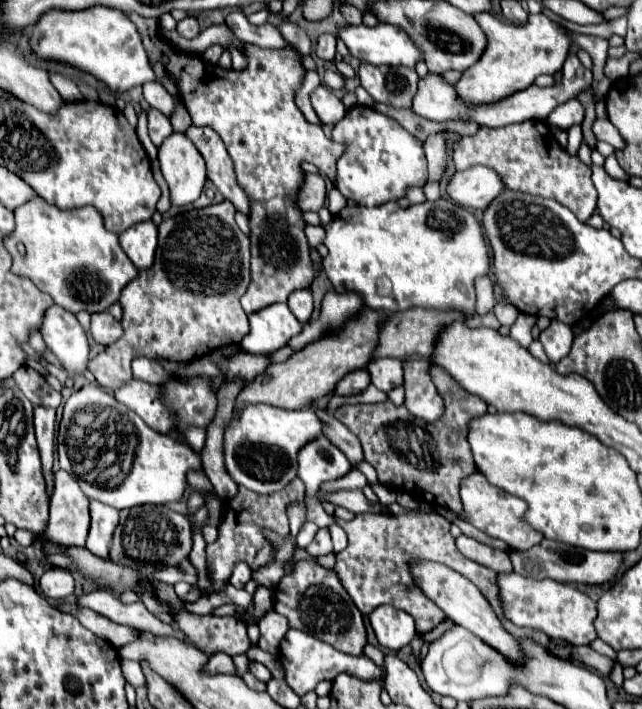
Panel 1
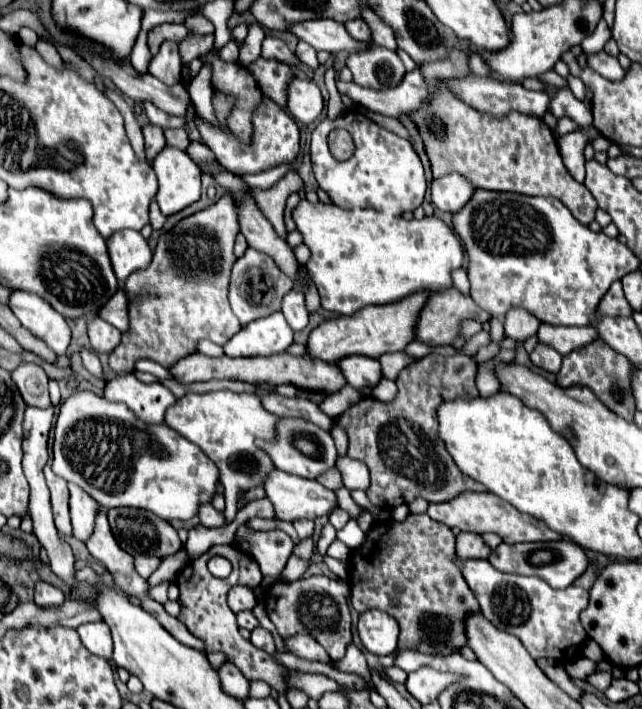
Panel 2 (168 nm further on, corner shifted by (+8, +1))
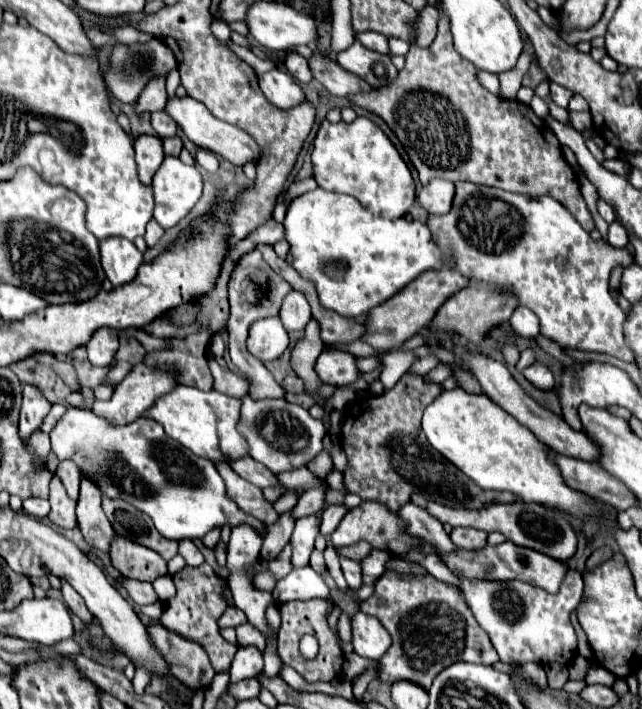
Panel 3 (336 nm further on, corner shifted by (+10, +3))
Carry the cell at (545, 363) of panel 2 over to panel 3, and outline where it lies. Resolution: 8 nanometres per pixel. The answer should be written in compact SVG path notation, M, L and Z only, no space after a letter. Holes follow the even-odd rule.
M534 362L534 364L532 364L530 368L526 368L522 374L524 374L524 378L526 378L530 384L534 384L538 390L548 392L548 390L554 390L554 388L556 388L556 382L554 382L554 376L552 376L550 368L546 368L546 366L540 364L540 362Z

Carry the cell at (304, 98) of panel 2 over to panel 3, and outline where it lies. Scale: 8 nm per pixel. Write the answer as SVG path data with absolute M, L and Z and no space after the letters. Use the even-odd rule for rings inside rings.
M272 68L270 72L260 76L260 90L264 92L266 100L278 108L294 108L306 100L302 86L282 68Z

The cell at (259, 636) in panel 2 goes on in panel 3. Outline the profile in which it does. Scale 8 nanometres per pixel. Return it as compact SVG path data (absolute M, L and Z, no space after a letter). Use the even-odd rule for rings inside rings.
M238 648L230 666L230 682L256 678L262 672L262 664L262 654L256 648Z

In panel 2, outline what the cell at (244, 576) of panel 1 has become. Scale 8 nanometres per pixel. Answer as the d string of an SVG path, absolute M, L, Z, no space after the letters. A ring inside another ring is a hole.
M234 586L234 590L230 590L228 594L228 604L234 612L240 610L252 610L256 606L256 598L252 594L252 590L248 586Z

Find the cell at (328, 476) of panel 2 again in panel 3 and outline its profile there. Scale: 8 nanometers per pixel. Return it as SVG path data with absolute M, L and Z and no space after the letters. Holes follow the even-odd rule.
M322 450L314 460L310 460L310 462L306 464L306 468L308 468L312 474L320 476L320 478L326 478L326 472L330 472L332 466L334 466L334 464L332 464L332 458L330 458L330 454L328 454L326 450Z

